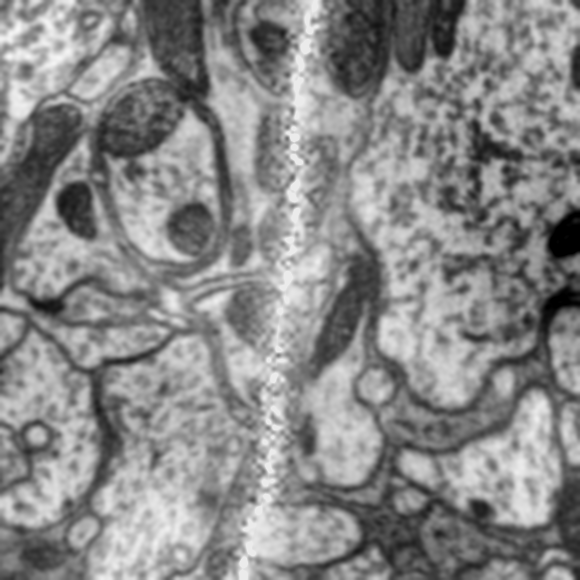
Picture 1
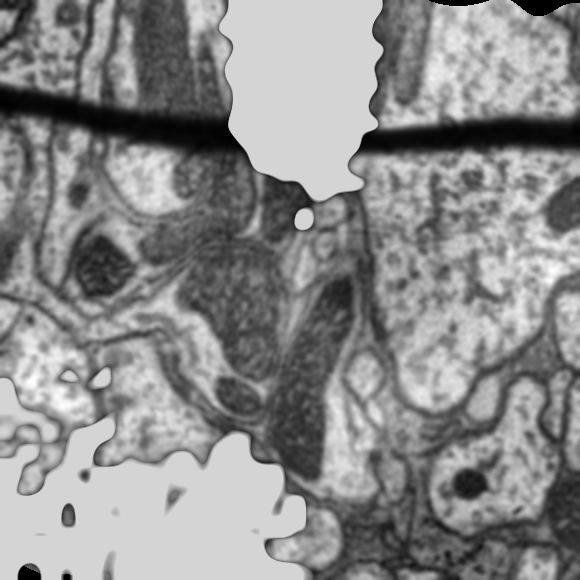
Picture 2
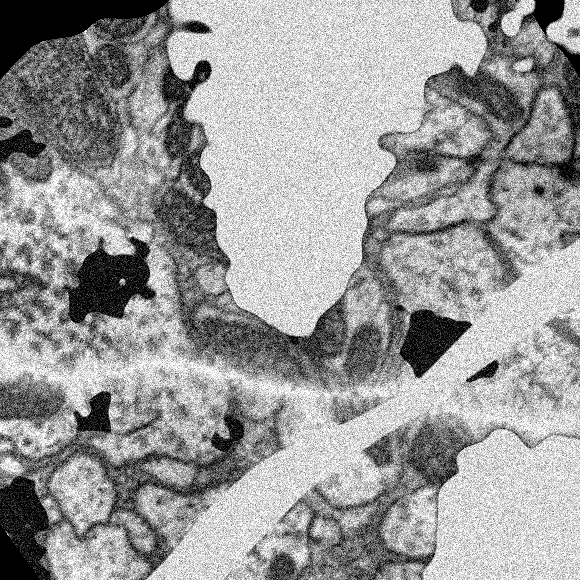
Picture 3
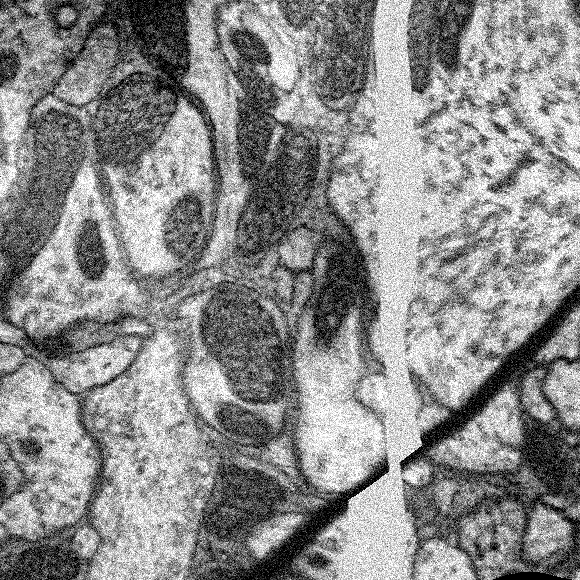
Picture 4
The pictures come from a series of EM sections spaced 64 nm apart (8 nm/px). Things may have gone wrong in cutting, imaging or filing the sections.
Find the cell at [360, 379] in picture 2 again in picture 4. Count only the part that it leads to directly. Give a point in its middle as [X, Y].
[377, 393]

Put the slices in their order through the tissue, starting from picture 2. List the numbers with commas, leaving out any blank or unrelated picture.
2, 3, 1, 4

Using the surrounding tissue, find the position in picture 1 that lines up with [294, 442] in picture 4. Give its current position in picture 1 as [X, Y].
[303, 434]

